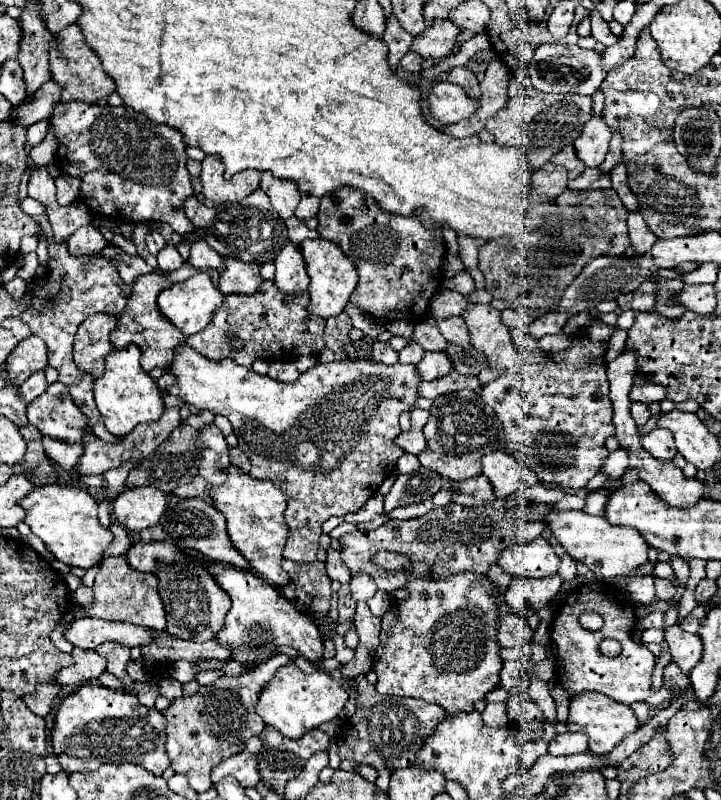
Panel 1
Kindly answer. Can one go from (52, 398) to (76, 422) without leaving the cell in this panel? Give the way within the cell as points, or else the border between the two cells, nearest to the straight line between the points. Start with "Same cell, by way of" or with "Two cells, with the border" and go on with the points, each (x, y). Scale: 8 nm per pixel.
Same cell, by way of (62, 407), (68, 411)

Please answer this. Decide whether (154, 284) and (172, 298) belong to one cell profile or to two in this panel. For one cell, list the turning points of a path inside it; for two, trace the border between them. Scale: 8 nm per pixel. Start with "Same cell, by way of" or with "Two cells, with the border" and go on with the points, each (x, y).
Two cells, with the border (173, 283), (171, 288), (160, 292), (157, 299), (158, 308), (187, 337)

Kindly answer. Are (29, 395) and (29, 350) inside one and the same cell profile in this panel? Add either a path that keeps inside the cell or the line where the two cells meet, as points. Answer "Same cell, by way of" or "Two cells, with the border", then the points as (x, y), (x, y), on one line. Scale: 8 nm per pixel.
Two cells, with the border (20, 387), (32, 374), (34, 374), (34, 372), (45, 369)

